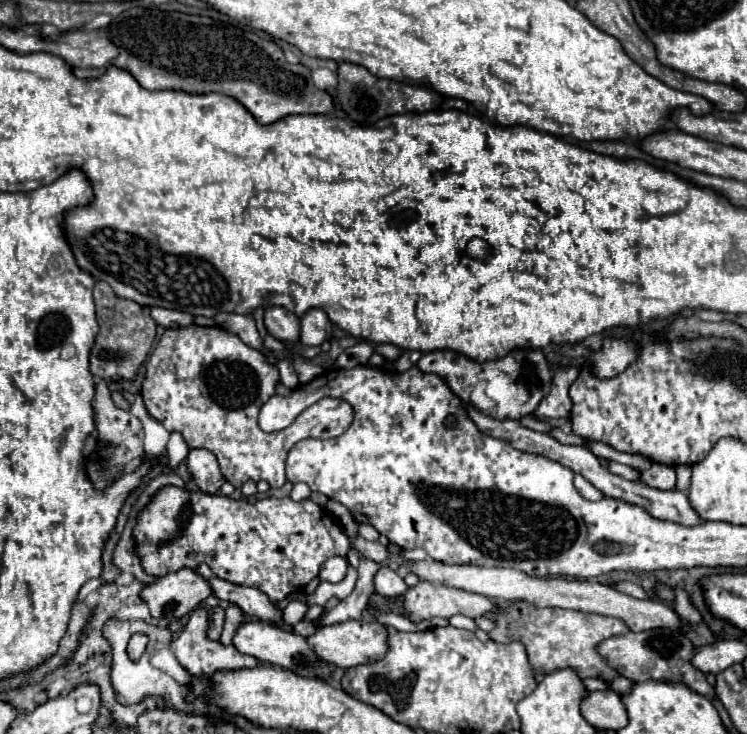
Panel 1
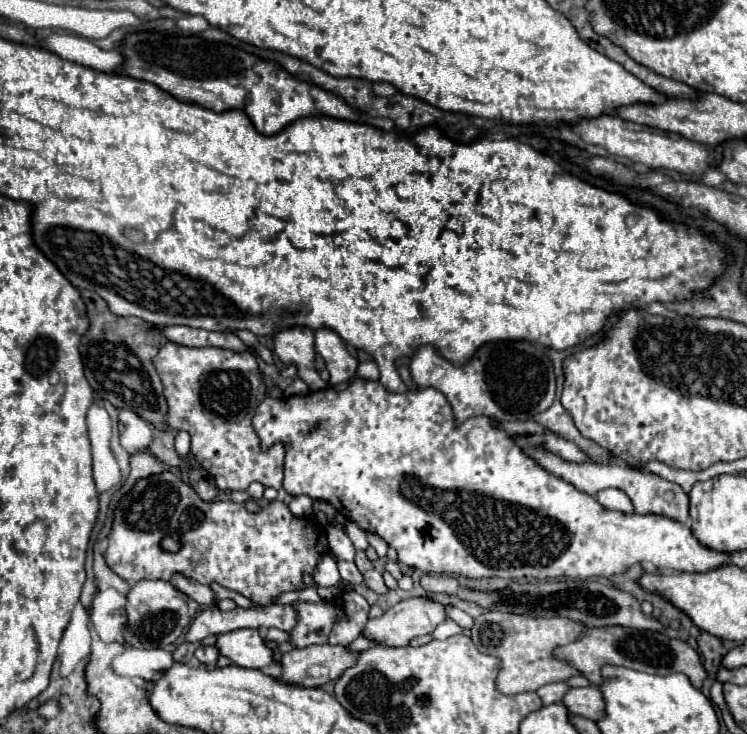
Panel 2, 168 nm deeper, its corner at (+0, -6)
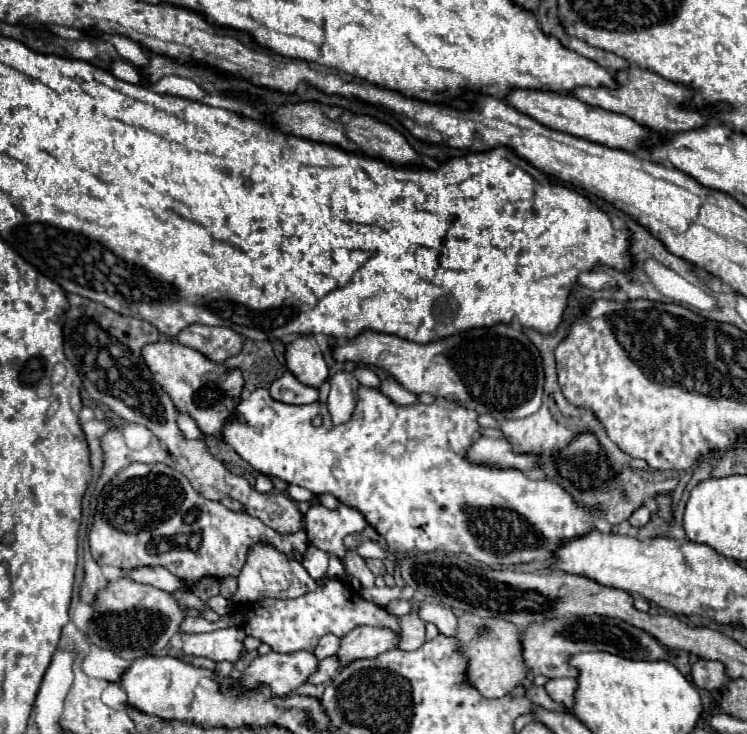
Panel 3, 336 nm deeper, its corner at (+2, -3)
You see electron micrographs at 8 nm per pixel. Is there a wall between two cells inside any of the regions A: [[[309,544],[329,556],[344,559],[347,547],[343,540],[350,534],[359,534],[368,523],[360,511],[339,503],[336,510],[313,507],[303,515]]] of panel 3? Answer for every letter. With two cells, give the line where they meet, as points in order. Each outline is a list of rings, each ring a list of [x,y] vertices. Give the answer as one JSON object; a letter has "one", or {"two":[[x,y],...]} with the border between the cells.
{"A":"one"}

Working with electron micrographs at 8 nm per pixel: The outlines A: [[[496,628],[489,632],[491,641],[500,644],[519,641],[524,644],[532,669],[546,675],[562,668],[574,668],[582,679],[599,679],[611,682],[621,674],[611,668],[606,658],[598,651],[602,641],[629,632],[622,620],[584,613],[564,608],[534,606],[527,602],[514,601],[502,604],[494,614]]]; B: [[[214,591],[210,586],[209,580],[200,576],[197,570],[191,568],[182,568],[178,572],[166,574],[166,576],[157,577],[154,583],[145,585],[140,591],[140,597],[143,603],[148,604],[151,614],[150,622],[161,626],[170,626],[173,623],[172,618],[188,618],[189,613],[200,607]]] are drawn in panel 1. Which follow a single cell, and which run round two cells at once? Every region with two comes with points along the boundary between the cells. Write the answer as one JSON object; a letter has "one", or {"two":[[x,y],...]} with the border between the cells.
{"A":"one","B":"one"}

